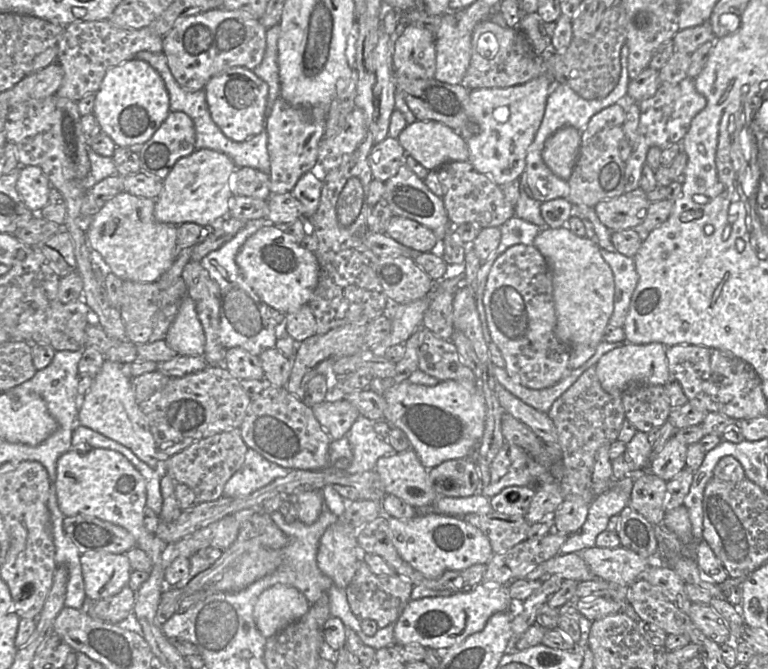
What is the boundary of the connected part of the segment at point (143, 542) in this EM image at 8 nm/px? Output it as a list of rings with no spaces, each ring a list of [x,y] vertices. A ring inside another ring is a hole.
[[[93,448],[88,453],[79,453],[71,449],[62,454],[57,461],[55,485],[58,506],[65,517],[90,516],[121,526],[132,534],[137,546],[150,558],[152,566],[160,562],[166,544],[155,534],[148,532],[144,525],[144,510],[147,507],[145,480],[125,456],[103,448]]]

